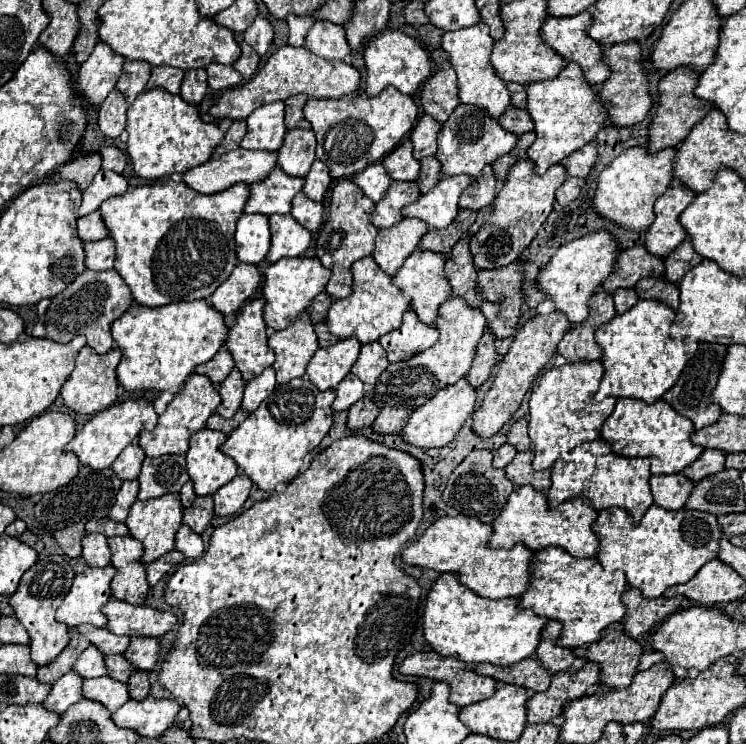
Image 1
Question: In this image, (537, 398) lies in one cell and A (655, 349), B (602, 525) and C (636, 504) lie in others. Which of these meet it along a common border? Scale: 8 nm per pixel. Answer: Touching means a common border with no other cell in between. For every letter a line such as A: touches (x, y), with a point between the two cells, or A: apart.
A: touches (599, 385)
B: apart
C: touches (573, 450)

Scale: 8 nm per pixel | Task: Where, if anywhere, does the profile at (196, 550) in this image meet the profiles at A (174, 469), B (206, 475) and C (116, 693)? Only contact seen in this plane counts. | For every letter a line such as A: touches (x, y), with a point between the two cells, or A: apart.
A: apart
B: apart
C: apart

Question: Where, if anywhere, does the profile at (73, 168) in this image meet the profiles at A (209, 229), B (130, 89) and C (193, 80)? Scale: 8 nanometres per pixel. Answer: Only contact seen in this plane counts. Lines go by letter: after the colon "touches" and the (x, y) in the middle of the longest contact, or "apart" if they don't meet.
A: apart
B: apart
C: apart

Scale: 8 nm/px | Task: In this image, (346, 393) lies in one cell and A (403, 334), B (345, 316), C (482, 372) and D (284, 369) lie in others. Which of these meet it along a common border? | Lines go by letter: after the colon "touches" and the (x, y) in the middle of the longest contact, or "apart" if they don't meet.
A: apart
B: apart
C: apart
D: apart

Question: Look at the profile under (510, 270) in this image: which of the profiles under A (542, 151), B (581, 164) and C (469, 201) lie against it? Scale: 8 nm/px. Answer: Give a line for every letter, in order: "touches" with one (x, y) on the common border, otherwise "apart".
A: apart
B: apart
C: apart

